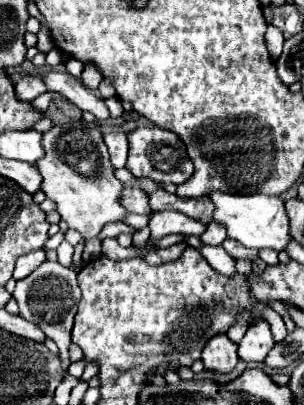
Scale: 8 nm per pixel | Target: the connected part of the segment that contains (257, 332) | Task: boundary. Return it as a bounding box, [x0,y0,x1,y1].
[238,320,274,362]

